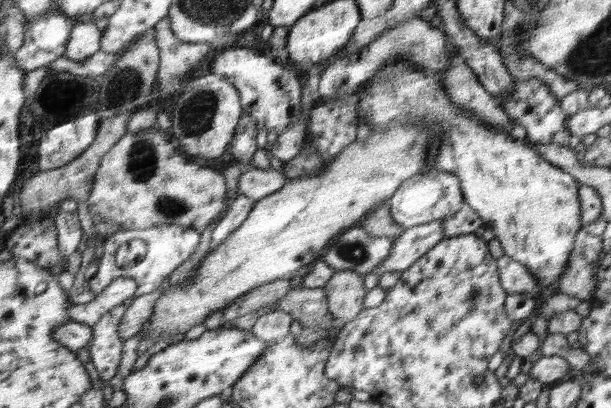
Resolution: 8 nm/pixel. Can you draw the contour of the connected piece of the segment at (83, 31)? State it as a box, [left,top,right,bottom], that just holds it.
[66,22,104,61]

